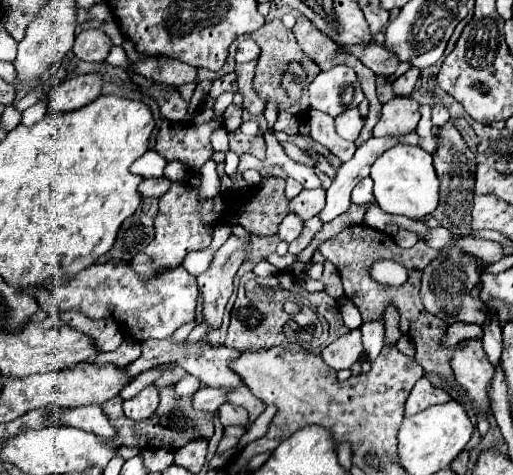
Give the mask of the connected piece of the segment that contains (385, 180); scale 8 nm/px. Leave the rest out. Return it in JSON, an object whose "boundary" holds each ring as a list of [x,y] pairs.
{"boundary":[[[392,146],[374,162],[370,178],[374,180],[376,204],[388,214],[406,216],[416,222],[426,222],[428,216],[438,208],[438,176],[432,166],[432,156],[420,146]]]}

